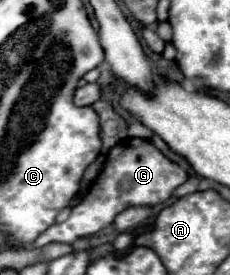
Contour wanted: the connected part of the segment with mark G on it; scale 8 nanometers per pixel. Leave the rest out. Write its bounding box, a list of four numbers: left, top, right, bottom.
[34,139,188,249]

